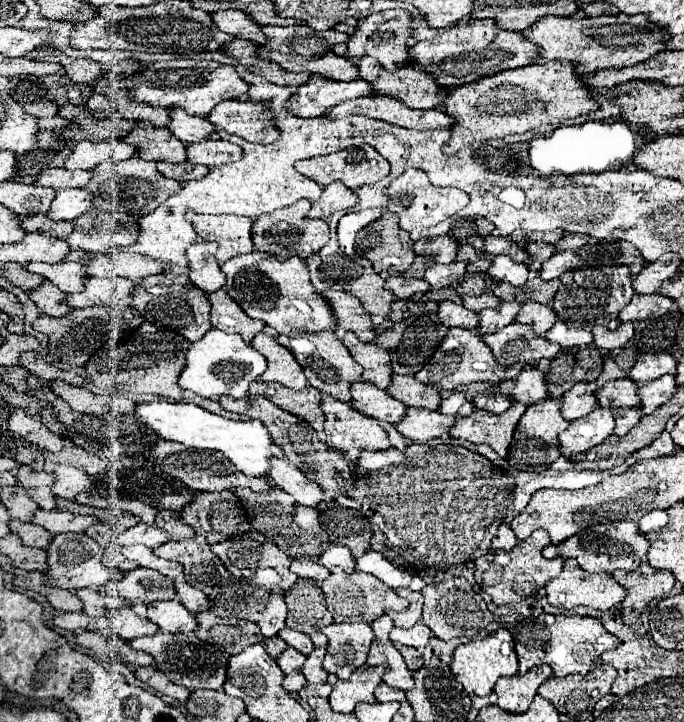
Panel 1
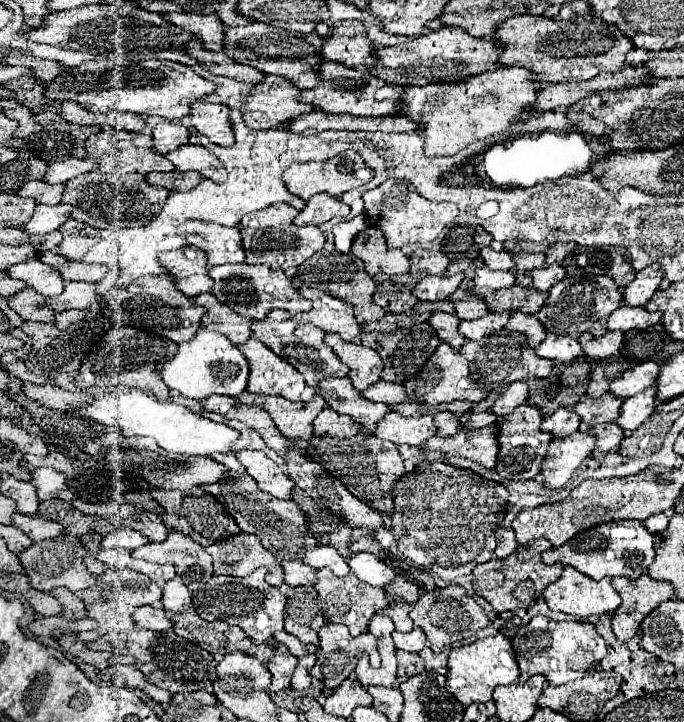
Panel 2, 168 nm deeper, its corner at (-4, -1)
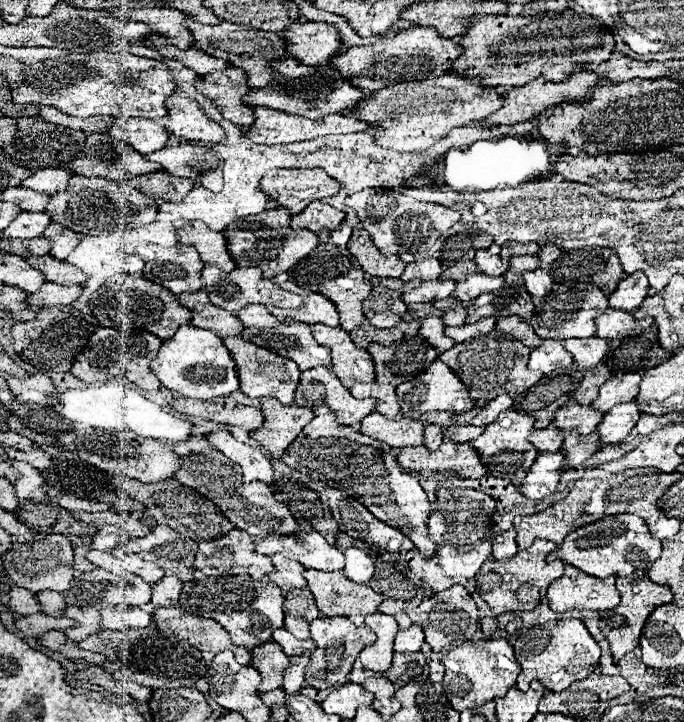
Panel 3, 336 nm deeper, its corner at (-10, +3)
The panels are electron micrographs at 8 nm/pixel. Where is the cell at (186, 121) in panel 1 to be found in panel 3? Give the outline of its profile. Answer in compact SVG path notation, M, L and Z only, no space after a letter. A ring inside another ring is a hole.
M112 119L110 121L110 131L114 139L120 139L120 143L132 147L140 155L148 155L158 151L168 143L168 133L164 131L158 121L148 121L148 119Z

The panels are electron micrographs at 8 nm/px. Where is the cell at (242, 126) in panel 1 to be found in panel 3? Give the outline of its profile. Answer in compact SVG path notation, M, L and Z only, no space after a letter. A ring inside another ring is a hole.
M174 93L166 99L168 109L168 121L166 131L176 137L184 137L190 141L210 141L220 143L224 141L224 129L210 121L202 109L196 105L196 101Z

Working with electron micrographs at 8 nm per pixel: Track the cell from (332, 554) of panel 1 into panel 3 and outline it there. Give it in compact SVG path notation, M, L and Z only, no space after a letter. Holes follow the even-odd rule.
M296 531L290 535L266 535L254 545L256 553L272 555L282 553L288 559L298 561L306 569L318 571L340 571L344 567L344 555L334 545L330 545L318 531Z

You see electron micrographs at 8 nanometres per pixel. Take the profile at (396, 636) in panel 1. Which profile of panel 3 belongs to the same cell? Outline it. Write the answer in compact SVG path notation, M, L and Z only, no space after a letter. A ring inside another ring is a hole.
M412 625L410 629L398 631L394 639L394 651L396 653L414 653L414 651L420 651L422 643L424 643L424 633L420 631L418 625Z

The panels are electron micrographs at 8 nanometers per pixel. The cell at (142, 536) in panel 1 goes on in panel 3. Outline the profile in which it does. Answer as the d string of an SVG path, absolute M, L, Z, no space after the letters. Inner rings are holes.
M104 525L102 529L98 529L98 533L92 537L92 549L98 551L110 551L118 545L120 541L120 529L116 525Z

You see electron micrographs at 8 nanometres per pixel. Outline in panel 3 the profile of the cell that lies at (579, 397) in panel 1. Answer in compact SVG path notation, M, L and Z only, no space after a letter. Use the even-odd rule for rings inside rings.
M548 425L546 429L534 429L528 435L528 441L534 445L538 453L556 453L560 451L562 431L556 431L552 425Z

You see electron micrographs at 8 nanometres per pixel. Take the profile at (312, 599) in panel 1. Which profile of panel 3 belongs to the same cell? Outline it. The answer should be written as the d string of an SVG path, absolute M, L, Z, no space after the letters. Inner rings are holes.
M308 587L292 589L284 597L284 629L298 639L310 639L308 627L320 615Z

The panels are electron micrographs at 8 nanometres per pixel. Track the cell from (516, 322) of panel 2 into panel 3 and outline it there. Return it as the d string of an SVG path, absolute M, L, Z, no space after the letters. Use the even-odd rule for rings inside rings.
M502 317L502 319L498 319L496 321L496 329L498 331L502 331L502 333L508 333L508 335L512 335L514 339L520 339L526 347L530 347L530 349L536 349L536 347L540 347L542 345L542 339L536 335L536 333L532 333L532 327L528 327L528 323L524 323L524 321L520 321L518 317Z

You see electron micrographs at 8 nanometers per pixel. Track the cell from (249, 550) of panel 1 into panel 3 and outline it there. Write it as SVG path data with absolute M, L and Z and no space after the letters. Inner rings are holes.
M232 529L230 533L210 539L210 541L202 541L198 543L198 551L192 563L192 569L202 571L208 577L218 577L218 575L240 575L246 573L256 581L266 581L268 579L268 571L272 571L272 561L266 555L256 555L256 551L252 551L254 541L246 531L240 529Z

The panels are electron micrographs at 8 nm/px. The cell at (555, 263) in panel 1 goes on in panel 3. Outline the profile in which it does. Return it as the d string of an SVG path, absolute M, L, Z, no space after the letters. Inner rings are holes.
M528 271L522 277L530 297L544 297L552 289L552 279L546 271Z

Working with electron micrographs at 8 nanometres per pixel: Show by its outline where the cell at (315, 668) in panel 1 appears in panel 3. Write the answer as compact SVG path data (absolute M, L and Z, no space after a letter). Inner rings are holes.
M306 655L290 657L290 665L284 671L284 683L282 683L282 689L284 689L286 695L298 693L302 689L304 669L308 667L308 663L310 663L310 657L306 657Z

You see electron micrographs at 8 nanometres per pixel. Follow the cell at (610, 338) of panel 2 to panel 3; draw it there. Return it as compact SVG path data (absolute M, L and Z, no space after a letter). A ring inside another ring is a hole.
M596 337L568 339L568 341L562 341L562 345L574 357L574 365L578 369L594 367L594 365L598 365L610 353L608 343L602 341L602 339L596 339Z

